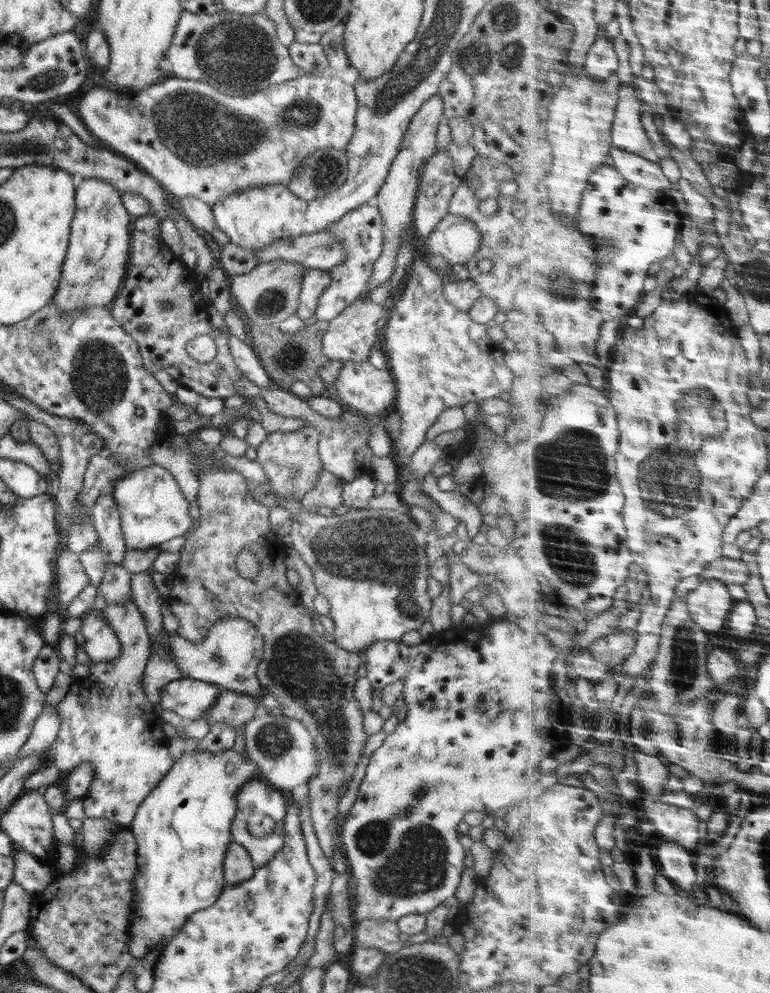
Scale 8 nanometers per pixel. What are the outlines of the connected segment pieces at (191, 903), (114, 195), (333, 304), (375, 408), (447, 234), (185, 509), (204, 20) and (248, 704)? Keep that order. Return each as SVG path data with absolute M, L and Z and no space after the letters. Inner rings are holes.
M189 749L183 754L172 768L166 773L166 776L155 786L154 790L140 803L136 811L134 820L129 824L128 829L132 831L135 838L137 849L137 871L133 878L135 884L135 893L132 899L132 928L130 928L130 940L128 940L128 949L130 955L134 958L146 957L146 954L152 951L152 948L162 949L180 933L188 917L202 909L206 909L219 897L219 893L225 887L223 877L223 862L228 845L231 841L231 826L237 809L237 794L240 787L250 779L258 779L261 776L257 764L250 759L244 759L243 752L235 749L223 750L220 754L213 752L200 751L198 749ZM186 804L186 818L188 824L192 824L192 816L196 810L200 812L200 820L206 826L206 840L210 846L198 848L198 850L184 850L180 836L172 828L172 814L178 806Z
M97 178L84 179L75 189L75 215L59 285L51 302L67 312L92 306L109 306L119 293L130 254L132 215L121 199L122 192Z
M364 203L330 225L324 232L334 235L335 240L338 239L347 252L346 260L329 271L331 283L317 300L318 306L314 318L330 322L367 290L374 263L379 259L382 252L384 240L382 217L375 203Z
M341 361L342 367L334 382L342 406L355 408L370 417L379 418L392 406L397 397L395 380L390 371L385 371L369 361Z
M448 213L428 237L429 252L443 256L449 267L471 263L479 251L481 235L470 221Z
M162 466L140 468L118 481L114 499L120 510L121 529L127 548L158 547L171 538L186 536L188 528L195 524L190 517L189 503L178 483Z
M183 10L165 57L172 63L169 75L206 82L226 95L249 95L305 76L292 62L287 46L277 37L274 22L265 14L242 15L223 10L210 15Z
M224 689L214 701L214 706L208 710L207 718L204 719L209 726L217 722L230 722L233 728L238 729L254 718L258 706L258 698L244 692L231 692Z

